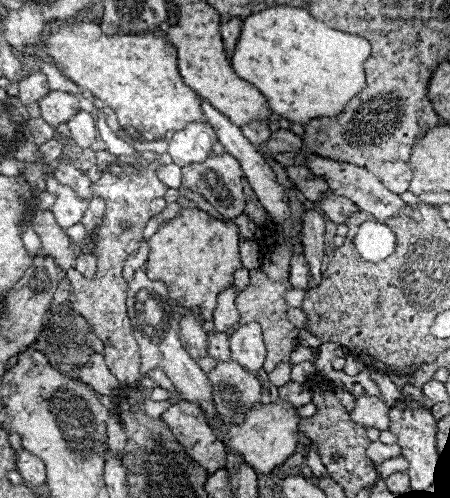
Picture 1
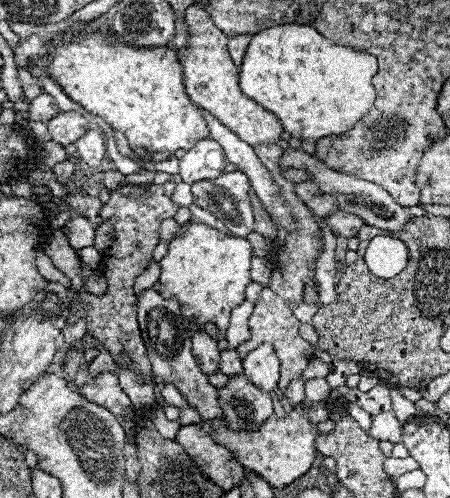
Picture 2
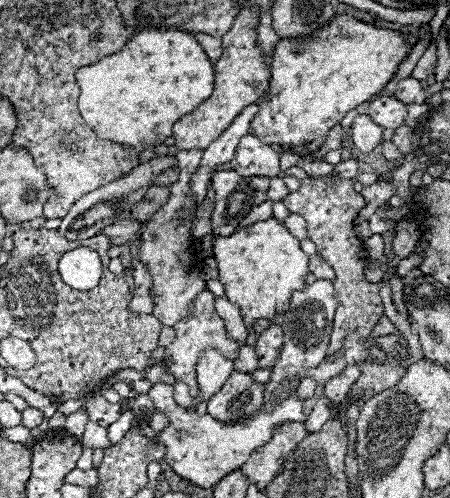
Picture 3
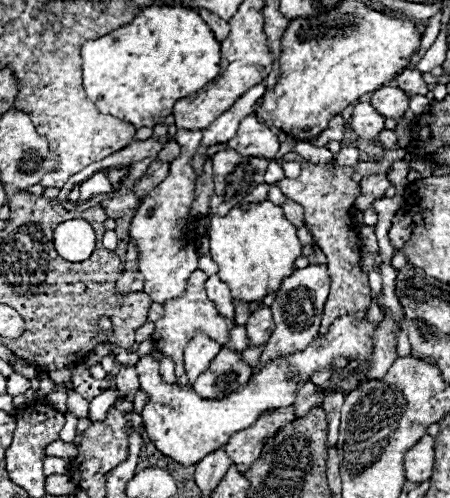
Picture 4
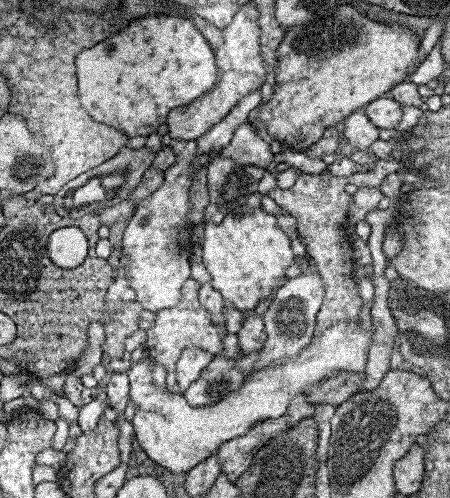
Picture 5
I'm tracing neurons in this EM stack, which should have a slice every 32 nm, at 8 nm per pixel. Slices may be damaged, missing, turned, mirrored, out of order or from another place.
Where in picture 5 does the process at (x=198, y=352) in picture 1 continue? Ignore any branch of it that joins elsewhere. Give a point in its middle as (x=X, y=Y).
(x=252, y=337)

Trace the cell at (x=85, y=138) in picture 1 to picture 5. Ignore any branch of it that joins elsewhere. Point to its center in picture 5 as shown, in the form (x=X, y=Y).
(x=359, y=129)

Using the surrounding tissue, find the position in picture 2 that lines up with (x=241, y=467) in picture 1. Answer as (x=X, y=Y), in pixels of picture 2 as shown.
(x=257, y=485)

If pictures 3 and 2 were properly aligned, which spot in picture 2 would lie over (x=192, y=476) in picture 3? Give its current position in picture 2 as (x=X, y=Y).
(x=292, y=473)

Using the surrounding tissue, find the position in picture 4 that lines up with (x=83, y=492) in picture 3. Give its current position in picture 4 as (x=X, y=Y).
(x=63, y=464)

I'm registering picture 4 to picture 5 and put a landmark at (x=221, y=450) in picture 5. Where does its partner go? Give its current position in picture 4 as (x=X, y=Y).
(x=231, y=440)

